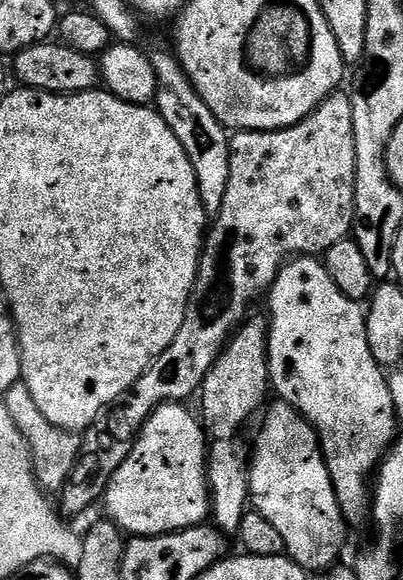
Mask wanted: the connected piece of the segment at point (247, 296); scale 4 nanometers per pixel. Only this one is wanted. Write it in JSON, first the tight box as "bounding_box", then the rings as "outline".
{"bounding_box":[59,90,355,513],"outline":[[[338,90],[334,92],[333,95],[328,96],[310,116],[303,118],[295,126],[280,128],[274,132],[238,131],[236,135],[230,139],[229,153],[231,154],[231,174],[227,178],[227,194],[223,198],[223,206],[219,206],[219,214],[212,217],[211,223],[208,225],[207,235],[203,241],[201,263],[197,269],[197,280],[193,283],[193,295],[189,298],[189,309],[185,311],[183,326],[179,326],[179,334],[175,334],[175,342],[171,342],[171,346],[167,346],[167,350],[163,350],[163,354],[159,354],[153,359],[151,366],[139,377],[135,382],[135,386],[128,388],[126,392],[113,403],[112,409],[106,411],[101,419],[96,420],[84,433],[84,455],[78,459],[73,468],[73,472],[69,476],[68,483],[59,496],[59,499],[61,499],[59,508],[62,513],[81,512],[88,504],[93,504],[96,500],[98,503],[98,501],[104,497],[105,488],[109,485],[109,480],[113,477],[117,467],[125,461],[127,454],[131,454],[133,444],[137,441],[137,436],[141,432],[141,427],[149,421],[151,414],[156,408],[161,404],[170,402],[188,401],[188,396],[196,397],[198,393],[200,393],[201,383],[207,378],[211,366],[217,360],[217,355],[219,355],[221,349],[229,343],[230,336],[237,331],[242,321],[250,315],[249,307],[251,307],[260,296],[262,299],[263,294],[268,293],[269,289],[272,288],[273,283],[277,281],[277,273],[285,267],[288,261],[299,256],[320,257],[328,248],[335,246],[335,242],[346,239],[346,237],[352,233],[353,211],[355,210],[355,134],[353,133],[355,121],[351,115],[349,96],[343,93],[344,91]]]}

